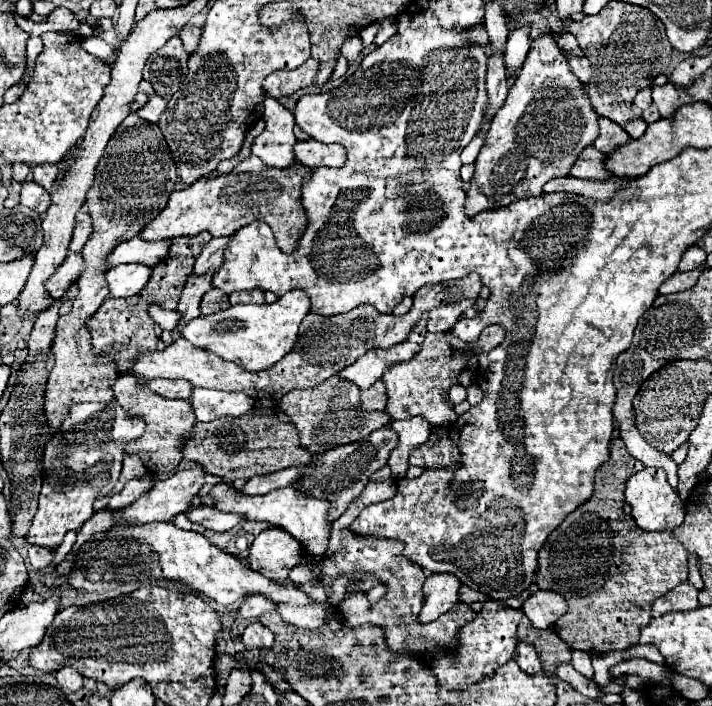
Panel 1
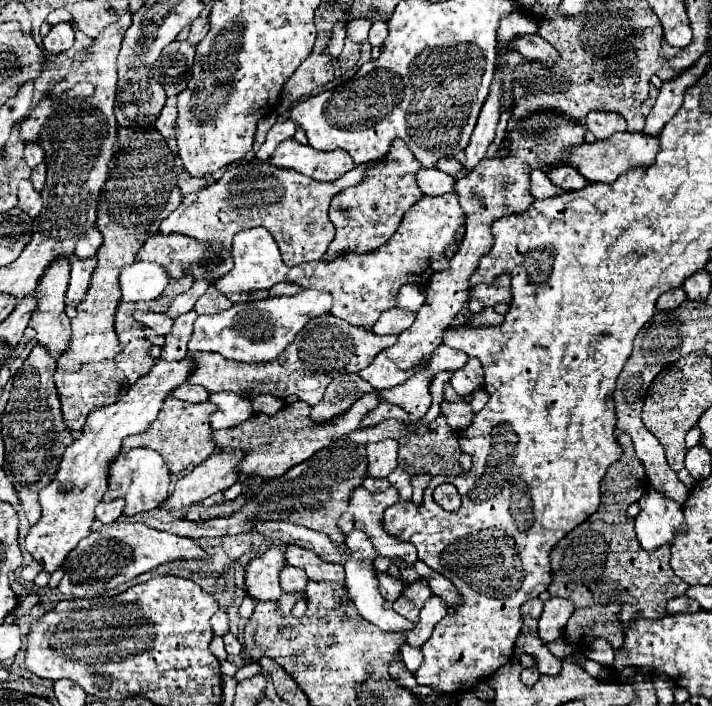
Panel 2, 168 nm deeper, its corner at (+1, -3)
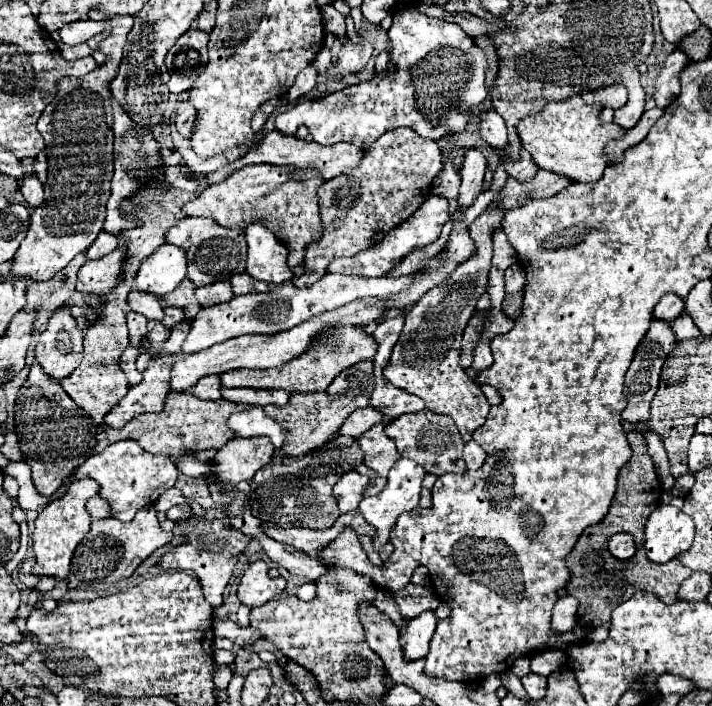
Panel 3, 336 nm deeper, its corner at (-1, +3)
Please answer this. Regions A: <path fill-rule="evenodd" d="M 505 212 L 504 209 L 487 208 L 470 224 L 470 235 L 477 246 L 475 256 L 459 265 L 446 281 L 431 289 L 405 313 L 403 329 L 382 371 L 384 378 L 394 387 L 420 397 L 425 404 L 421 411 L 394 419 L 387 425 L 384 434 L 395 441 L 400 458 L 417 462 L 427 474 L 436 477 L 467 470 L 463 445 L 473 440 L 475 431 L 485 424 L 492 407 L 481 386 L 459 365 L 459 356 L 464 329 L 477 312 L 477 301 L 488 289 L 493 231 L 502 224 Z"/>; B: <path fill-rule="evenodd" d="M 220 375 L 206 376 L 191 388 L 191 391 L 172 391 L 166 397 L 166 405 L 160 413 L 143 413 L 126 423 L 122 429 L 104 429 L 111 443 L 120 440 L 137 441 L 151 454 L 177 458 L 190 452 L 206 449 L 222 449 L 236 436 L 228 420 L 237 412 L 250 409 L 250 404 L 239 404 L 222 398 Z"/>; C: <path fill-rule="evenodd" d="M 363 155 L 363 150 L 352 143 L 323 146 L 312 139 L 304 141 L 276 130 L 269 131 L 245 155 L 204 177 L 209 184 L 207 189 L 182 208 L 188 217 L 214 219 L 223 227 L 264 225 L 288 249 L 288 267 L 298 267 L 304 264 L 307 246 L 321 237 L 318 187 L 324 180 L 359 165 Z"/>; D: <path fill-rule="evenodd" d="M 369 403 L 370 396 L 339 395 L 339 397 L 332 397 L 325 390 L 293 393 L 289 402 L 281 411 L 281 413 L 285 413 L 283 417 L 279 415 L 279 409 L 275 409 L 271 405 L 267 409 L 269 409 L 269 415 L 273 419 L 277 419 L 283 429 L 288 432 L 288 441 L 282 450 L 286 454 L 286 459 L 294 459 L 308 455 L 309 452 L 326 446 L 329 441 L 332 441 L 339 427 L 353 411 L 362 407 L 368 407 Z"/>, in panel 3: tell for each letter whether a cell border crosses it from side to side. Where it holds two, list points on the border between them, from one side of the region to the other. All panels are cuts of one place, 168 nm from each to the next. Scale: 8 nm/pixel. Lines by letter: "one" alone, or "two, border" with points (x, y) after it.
A: two, border (425, 408), (450, 416), (454, 420), (458, 432), (466, 441)
B: two, border (191, 391), (198, 398), (210, 400), (221, 398)
C: two, border (324, 179), (310, 167), (254, 163), (238, 168), (221, 182), (209, 185)
D: one

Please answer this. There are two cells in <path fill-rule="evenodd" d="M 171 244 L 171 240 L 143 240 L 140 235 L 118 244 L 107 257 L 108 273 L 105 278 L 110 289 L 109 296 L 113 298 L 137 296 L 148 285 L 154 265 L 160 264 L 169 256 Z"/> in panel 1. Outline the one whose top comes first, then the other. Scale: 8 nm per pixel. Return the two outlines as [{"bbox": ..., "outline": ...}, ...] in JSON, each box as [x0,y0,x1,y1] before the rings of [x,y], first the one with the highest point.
[{"bbox":[107,235,171,268],"outline":[[[140,235],[116,246],[107,257],[108,267],[124,263],[142,263],[153,268],[169,256],[171,240],[147,241]]]},{"bbox":[105,263,153,298],"outline":[[[124,263],[108,267],[105,278],[110,289],[110,297],[128,298],[137,296],[151,278],[153,268],[142,263]]]}]

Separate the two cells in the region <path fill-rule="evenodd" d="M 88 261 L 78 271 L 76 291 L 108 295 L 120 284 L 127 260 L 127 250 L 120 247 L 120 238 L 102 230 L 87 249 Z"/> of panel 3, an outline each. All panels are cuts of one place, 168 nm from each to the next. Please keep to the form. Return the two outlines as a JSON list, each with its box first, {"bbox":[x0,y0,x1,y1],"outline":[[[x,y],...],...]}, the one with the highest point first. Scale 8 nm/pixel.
[{"bbox":[87,230,120,260],"outline":[[[102,230],[99,233],[94,244],[87,249],[88,260],[99,260],[109,253],[114,252],[120,246],[120,238],[118,236],[112,236],[110,233]]]},{"bbox":[76,247,127,295],"outline":[[[118,247],[99,260],[88,260],[78,271],[76,291],[86,294],[108,295],[120,284],[124,266],[127,260],[127,250]]]}]

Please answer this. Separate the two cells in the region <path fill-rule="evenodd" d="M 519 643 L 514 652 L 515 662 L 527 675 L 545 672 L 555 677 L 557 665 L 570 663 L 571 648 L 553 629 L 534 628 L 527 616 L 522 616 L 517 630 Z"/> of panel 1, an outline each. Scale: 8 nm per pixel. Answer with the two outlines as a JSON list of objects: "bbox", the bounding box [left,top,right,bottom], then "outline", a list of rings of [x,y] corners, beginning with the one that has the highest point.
[{"bbox":[517,615,571,678],"outline":[[[524,615],[518,624],[517,635],[519,642],[528,643],[536,649],[542,664],[542,671],[546,675],[556,678],[557,665],[570,663],[571,648],[553,629],[534,628],[528,617]]]},{"bbox":[513,642,543,675],"outline":[[[519,642],[513,658],[518,663],[518,666],[520,666],[521,671],[527,675],[543,672],[540,657],[536,653],[536,649],[528,643]]]}]

